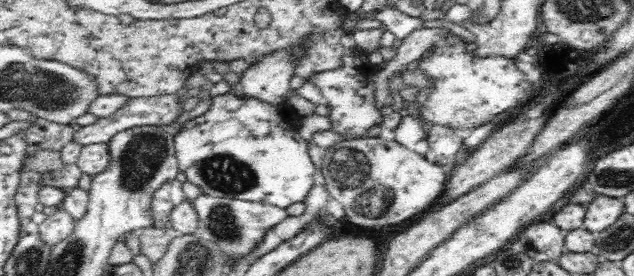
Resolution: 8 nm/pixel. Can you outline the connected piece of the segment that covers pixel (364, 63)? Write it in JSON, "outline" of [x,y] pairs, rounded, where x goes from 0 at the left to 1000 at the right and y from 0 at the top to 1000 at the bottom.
{"outline":[[[571,188],[539,246],[495,261],[487,279],[487,297],[500,315],[517,384],[516,428],[527,482],[543,496],[571,496],[606,446],[606,409],[593,366],[593,301],[584,293],[595,254],[599,254],[599,232],[587,228],[579,188]]]}

